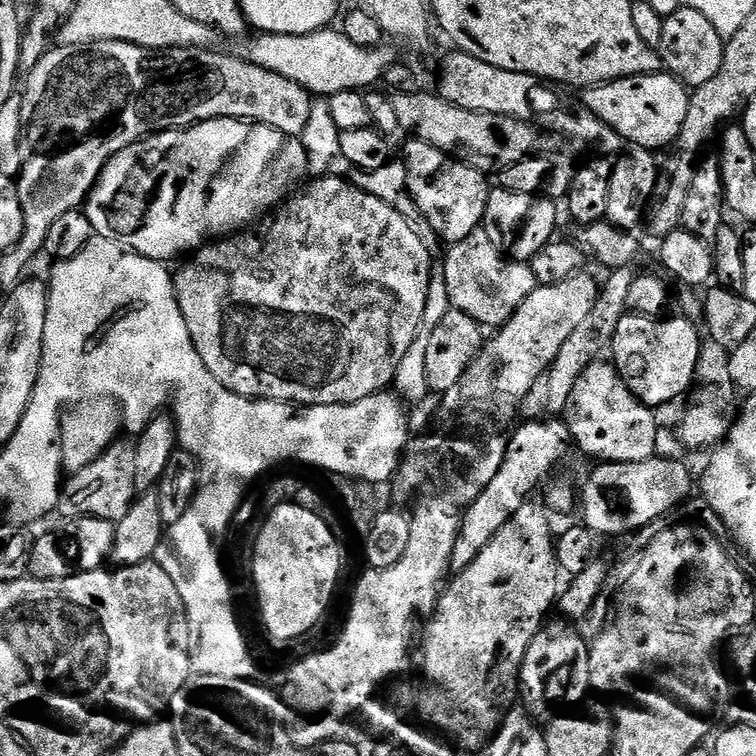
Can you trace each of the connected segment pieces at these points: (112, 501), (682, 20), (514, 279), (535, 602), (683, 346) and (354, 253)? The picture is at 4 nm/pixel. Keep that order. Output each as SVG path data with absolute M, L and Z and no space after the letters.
M128 438L117 439L115 444L105 448L104 453L94 458L85 468L71 473L65 479L60 490L59 515L68 516L69 521L82 518L102 518L118 521L126 518L126 510L130 510L132 501L138 493L134 486L134 454L133 441Z
M683 6L674 10L674 14L664 17L662 42L658 49L661 65L689 89L706 86L706 82L710 82L722 67L726 36L718 29L717 22L709 21L707 11Z
M483 228L471 232L462 242L451 245L447 251L442 275L446 282L448 301L457 311L467 311L470 293L475 304L482 309L483 314L480 316L485 327L499 328L506 323L513 316L514 310L539 287L532 269L523 263L506 259Z
M529 502L523 504L508 519L506 526L502 526L502 530L498 530L498 534L494 534L494 538L490 538L490 542L486 542L485 548L482 549L482 554L478 554L478 558L474 558L474 562L470 562L470 566L466 566L466 570L455 573L447 581L446 587L441 591L440 599L436 601L434 609L436 617L429 622L428 633L424 636L424 689L421 692L419 689L418 692L418 708L420 704L421 714L433 724L433 726L431 725L433 729L441 728L441 730L436 730L439 730L441 733L449 732L449 734L444 734L447 734L461 749L464 747L468 752L480 752L483 748L485 751L489 747L492 737L495 736L496 729L504 723L504 717L508 715L510 709L517 703L520 690L520 671L522 670L522 662L526 658L526 650L530 650L530 642L545 627L546 621L544 619L547 618L548 611L551 608L553 611L554 605L557 603L562 591L562 580L560 584L562 573L560 571L560 564L556 560L556 542L554 531L552 532L551 528L551 518L553 519L553 517L543 503L540 503L541 505L536 503Z
M625 314L622 322L618 322L618 330L610 349L611 359L625 386L641 403L653 410L660 410L663 404L668 404L679 396L687 397L693 387L696 367L700 364L701 329L696 329L692 325L695 323L683 315L671 316L657 318Z
M321 176L313 179L311 182L313 184L305 183L299 190L293 192L279 208L265 216L263 220L233 235L217 239L215 242L209 242L199 249L189 259L193 260L180 273L178 271L175 273L176 297L178 298L178 306L182 310L182 318L186 318L186 326L190 330L190 338L194 342L194 346L206 366L206 370L210 370L213 378L218 382L222 382L222 386L226 386L226 390L230 390L239 396L247 396L250 400L283 400L297 406L307 406L309 404L357 404L362 398L370 398L376 392L385 391L395 381L398 374L398 366L401 364L402 358L406 358L406 350L410 350L410 346L414 346L414 338L423 329L426 302L430 294L430 282L434 275L434 269L432 269L432 256L434 256L434 252L433 249L426 246L426 242L422 242L422 238L414 230L414 226L410 222L406 222L406 218L402 218L402 214L398 214L398 210L394 210L394 206L382 202L382 198L374 198L374 194L362 190L357 184L352 184L342 176Z

